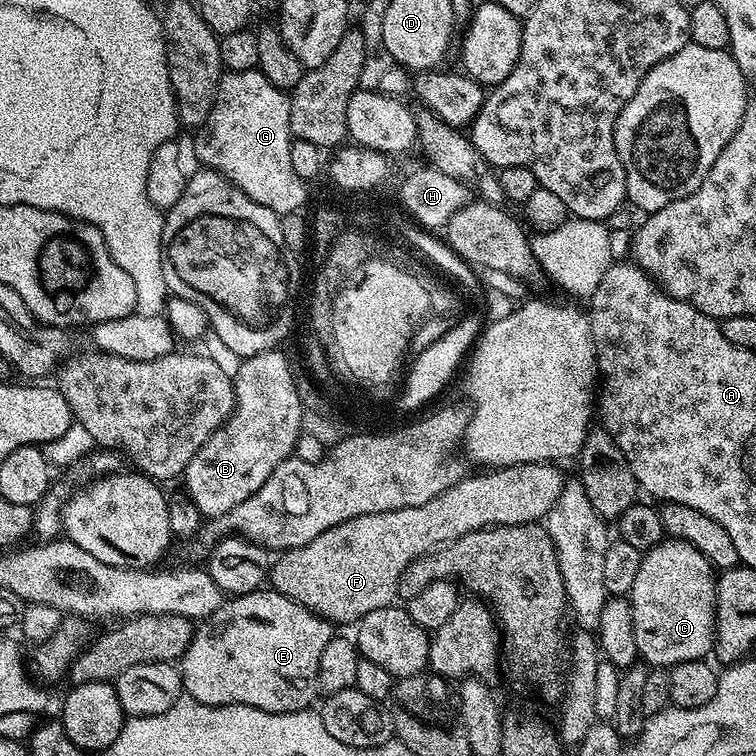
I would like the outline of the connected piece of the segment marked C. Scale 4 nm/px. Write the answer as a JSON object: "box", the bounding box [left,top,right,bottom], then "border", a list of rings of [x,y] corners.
{"box":[630,538,717,670],"border":[[[665,538],[641,555],[638,574],[634,574],[630,603],[634,642],[638,642],[639,659],[643,663],[656,670],[670,670],[675,664],[703,660],[713,651],[716,638],[716,578],[717,573],[707,558],[681,540]]]}

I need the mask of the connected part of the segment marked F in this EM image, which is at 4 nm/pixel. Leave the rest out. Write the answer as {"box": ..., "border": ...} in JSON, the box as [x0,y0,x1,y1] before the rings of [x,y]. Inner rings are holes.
{"box":[270,463,566,625],"border":[[[555,463],[546,464],[515,464],[509,468],[497,468],[495,470],[485,471],[485,476],[467,475],[464,479],[459,480],[453,488],[446,490],[442,494],[438,494],[438,498],[430,498],[430,502],[422,502],[422,506],[406,506],[402,510],[386,510],[378,514],[362,514],[358,518],[350,518],[346,522],[342,522],[338,526],[330,526],[330,530],[326,530],[322,534],[318,534],[318,538],[314,538],[314,542],[310,542],[306,546],[298,546],[297,548],[289,548],[281,551],[280,556],[271,561],[270,564],[270,584],[275,591],[289,596],[294,602],[298,602],[304,608],[311,610],[316,616],[322,617],[323,620],[331,620],[333,625],[340,624],[355,625],[366,614],[370,614],[370,610],[378,610],[379,608],[387,608],[397,599],[397,588],[399,580],[402,578],[403,571],[406,566],[410,566],[410,562],[414,562],[416,558],[435,551],[437,548],[452,544],[456,539],[462,538],[463,535],[470,534],[472,531],[478,531],[485,528],[495,528],[497,525],[514,526],[515,524],[535,524],[543,521],[547,517],[550,506],[554,506],[554,502],[558,502],[558,494],[562,494],[566,483],[566,476],[559,472]]]}

